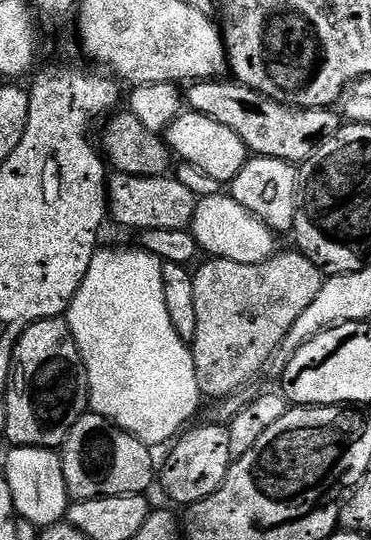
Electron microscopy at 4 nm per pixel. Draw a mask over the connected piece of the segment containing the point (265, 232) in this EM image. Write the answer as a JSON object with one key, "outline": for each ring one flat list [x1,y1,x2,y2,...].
{"outline":[[223,192,216,196,201,199,194,213,192,233,203,251,207,250,210,258,236,260,236,264,260,264,269,262,275,257,275,231,269,230,265,224,248,208,241,206,229,193]]}

